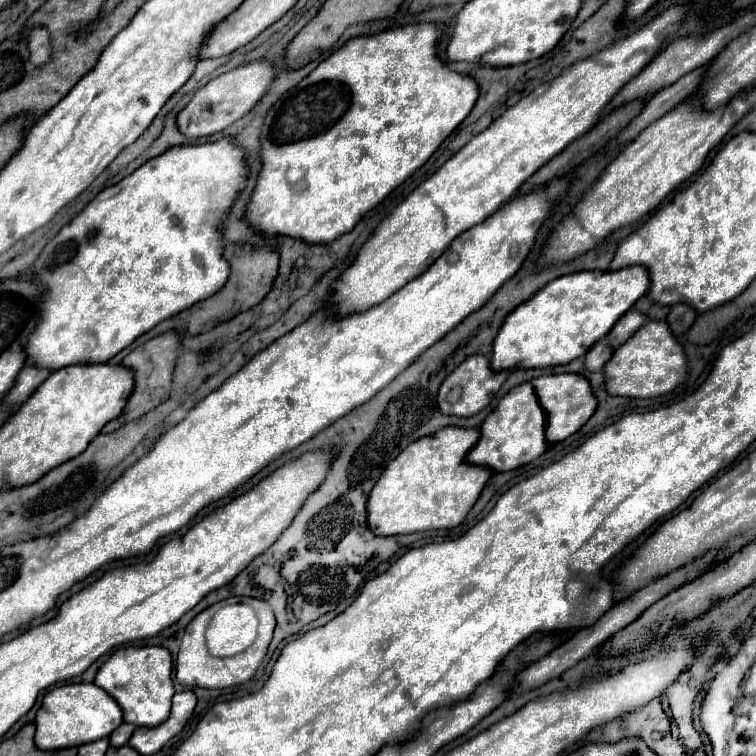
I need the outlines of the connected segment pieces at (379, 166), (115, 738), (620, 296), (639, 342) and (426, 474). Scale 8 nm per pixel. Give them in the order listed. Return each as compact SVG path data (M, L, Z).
M417 23L417 25L405 25L399 29L381 31L377 35L351 39L345 43L339 51L335 51L331 57L319 63L315 71L311 71L297 87L287 91L267 113L263 129L261 129L261 171L257 177L255 191L251 195L251 203L247 207L247 223L255 227L257 231L265 235L285 235L293 239L303 239L305 243L319 243L329 245L335 239L339 239L343 233L349 233L357 221L363 219L363 215L371 209L375 209L393 189L397 189L405 179L409 179L419 167L425 165L425 161L435 153L435 149L451 135L451 131L469 115L473 109L479 89L471 77L455 73L447 69L437 59L437 41L441 31L435 25L429 23Z
M121 723L119 729L115 729L115 731L109 735L109 743L111 743L113 747L123 747L123 745L127 745L133 729L135 729L135 725L131 725L131 723Z
M641 265L619 271L581 271L553 279L505 317L493 341L491 369L495 373L519 367L541 369L583 357L583 353L605 337L615 321L647 293L647 285L647 269Z
M647 321L633 337L629 337L603 367L605 389L613 397L649 399L671 393L687 377L687 359L683 347L669 331L665 321Z
M447 427L429 437L421 437L405 447L383 471L379 481L369 493L367 499L367 525L375 535L405 535L417 531L431 531L431 529L453 529L463 523L471 507L481 495L491 469L469 465L465 455L479 439L479 429L461 429L461 427Z

